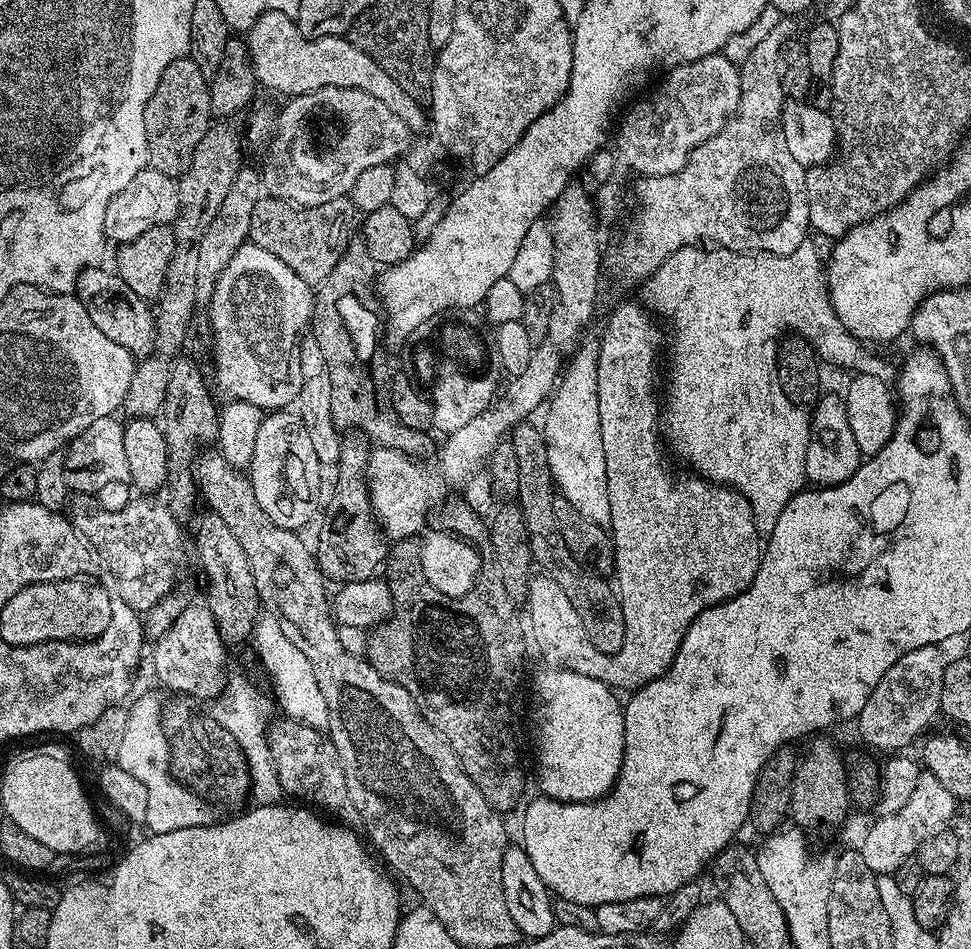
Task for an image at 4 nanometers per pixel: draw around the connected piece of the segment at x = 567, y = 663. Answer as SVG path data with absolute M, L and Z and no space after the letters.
M639 303L636 304L620 304L608 316L608 321L604 324L604 333L598 339L598 347L596 349L596 393L598 394L598 422L600 423L600 451L604 454L604 483L608 486L608 524L614 526L616 524L616 532L614 528L614 540L618 545L618 560L620 556L620 580L624 584L628 584L619 593L620 605L622 606L622 618L626 622L626 638L622 642L622 650L617 652L603 652L598 650L598 646L594 646L594 642L590 642L590 638L586 634L586 630L582 630L582 618L578 618L578 610L574 610L574 606L570 606L570 598L566 598L562 586L558 586L558 582L554 578L550 578L547 574L536 574L528 581L526 589L526 601L528 600L528 616L532 619L532 632L530 628L530 636L536 639L536 644L549 656L553 665L561 668L569 668L572 672L578 674L586 674L586 678L594 678L598 682L608 685L613 690L621 690L620 688L628 688L627 690L635 690L642 688L656 680L668 671L668 667L674 662L674 654L678 654L678 646L682 642L682 638L686 634L688 627L694 622L694 618L698 614L702 614L702 610L706 610L715 604L726 602L730 598L734 598L738 594L742 594L754 582L754 574L758 574L758 566L760 565L760 557L762 555L762 536L757 532L754 523L754 514L750 502L742 493L737 492L735 488L729 488L723 484L713 484L710 480L695 474L687 474L688 476L675 476L672 468L668 465L668 460L664 457L666 453L666 444L662 439L662 400L656 396L656 355L660 352L660 343L665 343L666 336L660 333L660 328L655 324L657 321Z

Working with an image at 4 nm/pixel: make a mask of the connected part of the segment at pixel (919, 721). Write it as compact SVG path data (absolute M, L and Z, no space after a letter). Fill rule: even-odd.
M931 644L902 654L902 658L886 670L878 686L874 686L858 717L860 736L870 747L888 752L884 754L896 754L916 739L917 743L933 727L936 716L938 720L941 715L942 674L946 663L946 656L940 652L943 651L937 645Z

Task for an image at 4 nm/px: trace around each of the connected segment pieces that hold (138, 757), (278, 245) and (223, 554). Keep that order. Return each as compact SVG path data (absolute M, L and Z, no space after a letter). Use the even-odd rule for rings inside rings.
M140 696L136 701L134 700L128 708L130 726L126 730L126 735L122 737L122 746L118 746L118 754L114 760L120 768L126 770L134 778L138 778L142 786L146 786L148 793L147 831L154 833L186 830L193 824L213 823L213 805L196 792L191 792L172 775L172 755L164 733L166 704L163 704L156 696Z
M261 198L254 206L254 215L250 218L251 243L270 250L274 258L282 258L298 278L310 286L320 286L324 279L340 268L342 254L353 239L352 227L358 224L358 211L351 199L341 198L322 202L322 206L300 208L297 204L287 204L285 200Z
M202 512L195 517L196 556L200 559L200 568L204 571L205 578L208 579L208 609L225 641L244 640L247 636L249 639L261 615L262 593L259 583L254 578L254 570L250 566L246 550L240 545L238 538L230 534L230 526L226 526L226 522L222 522L216 512Z

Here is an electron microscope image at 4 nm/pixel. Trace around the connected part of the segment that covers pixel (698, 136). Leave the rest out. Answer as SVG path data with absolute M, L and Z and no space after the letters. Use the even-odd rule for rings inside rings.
M722 54L669 68L663 76L664 81L645 100L638 101L619 117L614 132L614 148L619 159L623 163L625 160L640 178L682 170L692 151L714 138L738 110L740 70Z

